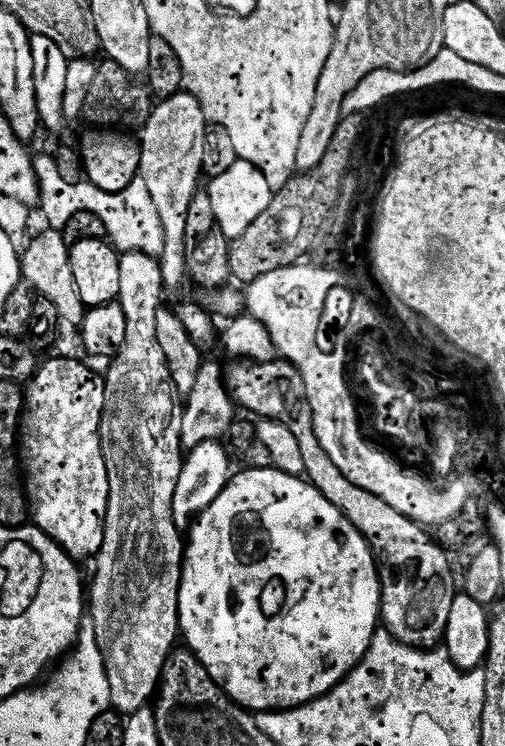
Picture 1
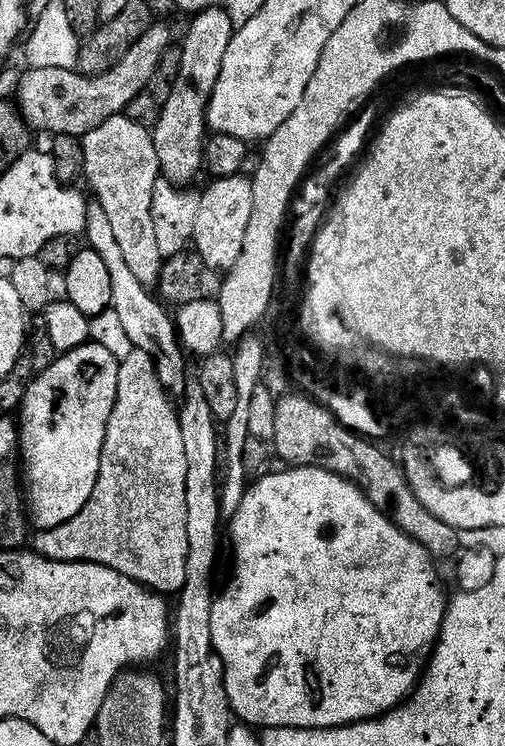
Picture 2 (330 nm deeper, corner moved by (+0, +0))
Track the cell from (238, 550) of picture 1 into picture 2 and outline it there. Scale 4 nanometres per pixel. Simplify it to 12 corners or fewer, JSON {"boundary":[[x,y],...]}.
{"boundary":[[269,471],[210,634],[235,719],[345,728],[446,595],[355,484]]}

